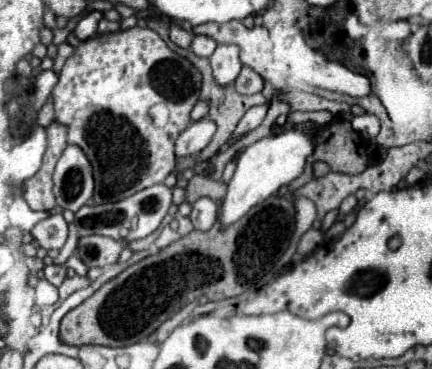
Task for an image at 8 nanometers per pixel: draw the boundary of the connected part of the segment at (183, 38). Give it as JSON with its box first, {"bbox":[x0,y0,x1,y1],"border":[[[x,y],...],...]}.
{"bbox":[170,24,192,48],"border":[[[172,24],[170,26],[170,40],[180,46],[180,48],[190,48],[190,42],[192,42],[192,34],[186,32],[184,28],[180,28],[178,24]]]}

